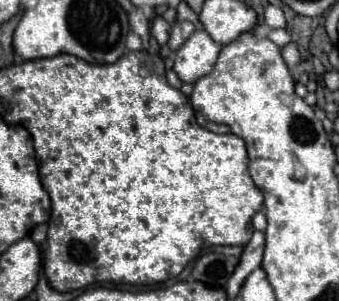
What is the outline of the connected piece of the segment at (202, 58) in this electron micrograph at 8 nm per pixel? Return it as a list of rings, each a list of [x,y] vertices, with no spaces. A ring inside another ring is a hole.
[[[195,30],[191,38],[175,52],[173,70],[183,82],[197,82],[213,70],[213,64],[221,52],[221,46],[211,40],[205,30]]]

